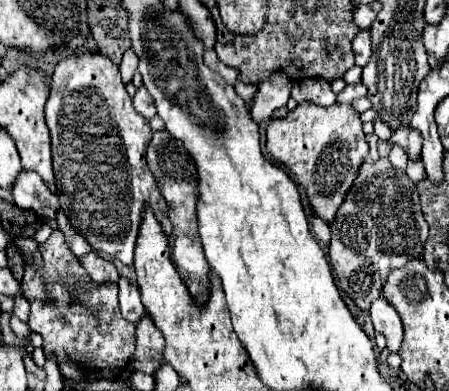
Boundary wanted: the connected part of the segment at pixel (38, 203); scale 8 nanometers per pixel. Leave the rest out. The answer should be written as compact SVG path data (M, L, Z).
M23 170L13 186L15 204L23 210L33 210L41 218L55 218L59 212L59 200L47 184L35 174Z

